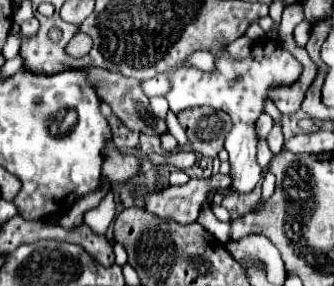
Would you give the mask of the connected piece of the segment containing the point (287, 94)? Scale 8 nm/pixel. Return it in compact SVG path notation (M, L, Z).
M298 49L292 55L304 67L302 75L292 85L280 85L280 87L274 87L274 89L268 91L268 97L276 103L276 107L280 109L280 113L286 113L286 115L296 113L300 109L304 93L306 93L306 89L312 85L312 81L316 77L316 65L310 61L306 49Z

